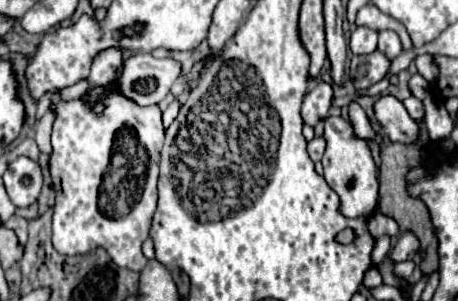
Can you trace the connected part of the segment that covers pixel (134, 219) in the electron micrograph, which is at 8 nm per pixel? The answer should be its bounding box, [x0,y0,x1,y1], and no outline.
[49,51,163,271]

